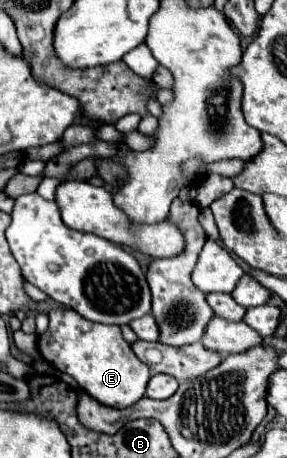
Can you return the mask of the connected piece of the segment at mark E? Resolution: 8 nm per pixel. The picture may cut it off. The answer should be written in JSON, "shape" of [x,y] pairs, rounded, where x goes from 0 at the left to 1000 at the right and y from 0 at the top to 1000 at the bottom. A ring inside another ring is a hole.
{"shape":[[[199,675],[171,683],[171,718],[129,740],[129,758],[164,793],[213,814],[247,819],[303,862],[401,893],[470,884],[505,862],[512,832],[526,828],[519,801],[484,788],[408,710],[324,705],[275,692],[254,675]]]}

